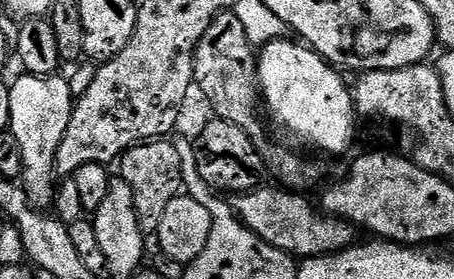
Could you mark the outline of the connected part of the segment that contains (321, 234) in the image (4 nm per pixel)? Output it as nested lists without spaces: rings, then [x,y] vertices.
[[[268,185],[258,187],[256,191],[251,191],[248,195],[234,196],[233,206],[239,220],[261,237],[269,245],[281,249],[286,255],[292,257],[302,257],[303,259],[313,259],[316,255],[335,255],[338,251],[345,251],[356,242],[356,228],[348,223],[346,219],[338,219],[335,215],[329,215],[317,209],[307,200],[308,196],[303,193],[296,193],[284,189],[279,185]]]

